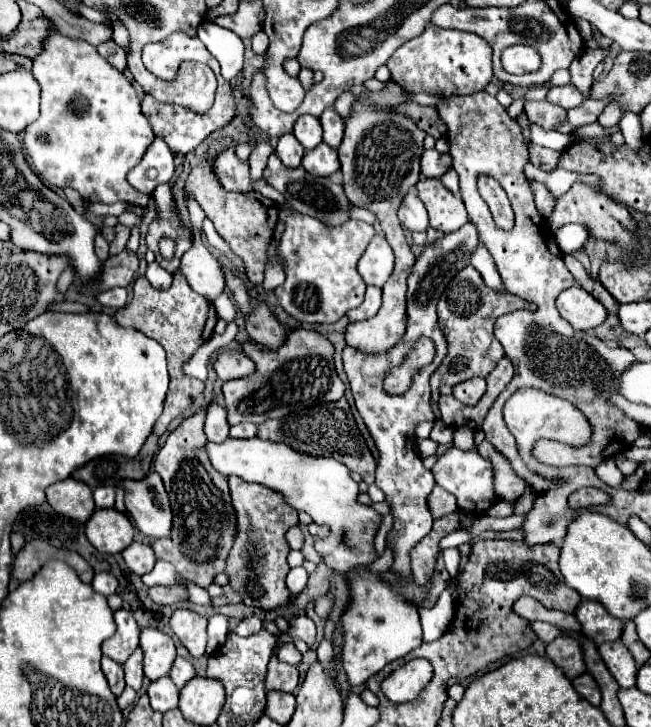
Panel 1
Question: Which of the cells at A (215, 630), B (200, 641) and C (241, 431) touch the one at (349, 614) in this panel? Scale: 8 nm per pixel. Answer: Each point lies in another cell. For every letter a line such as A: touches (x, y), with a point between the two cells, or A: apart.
A: apart
B: apart
C: touches (242, 438)

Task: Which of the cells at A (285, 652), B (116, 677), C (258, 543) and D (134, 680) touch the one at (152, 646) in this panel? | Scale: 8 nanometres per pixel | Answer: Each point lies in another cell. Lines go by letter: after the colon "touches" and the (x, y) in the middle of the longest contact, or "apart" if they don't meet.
A: apart
B: apart
C: apart
D: touches (143, 659)

